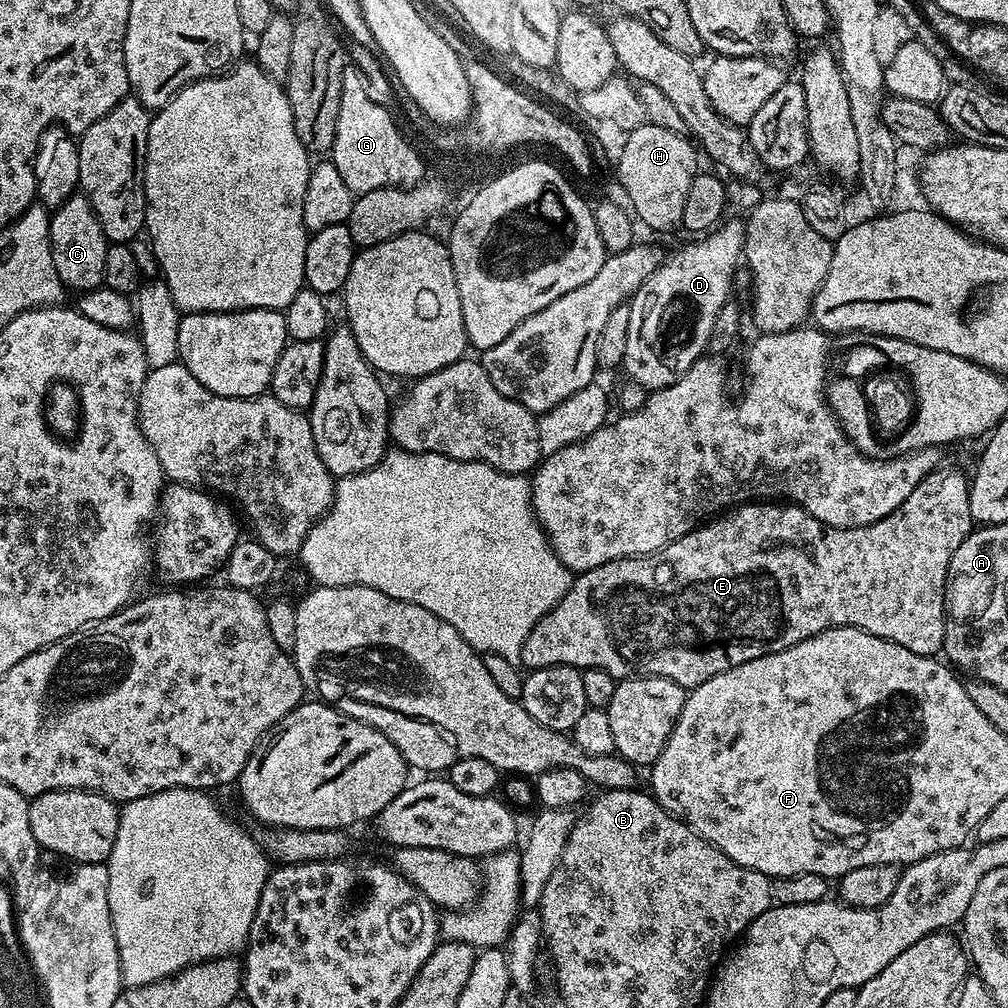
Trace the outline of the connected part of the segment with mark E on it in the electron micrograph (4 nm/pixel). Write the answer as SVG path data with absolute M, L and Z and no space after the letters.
M936 467L913 490L910 498L902 502L898 511L861 528L826 528L803 508L797 508L788 502L749 502L733 507L727 514L717 515L701 523L674 543L667 544L659 552L653 552L651 556L627 556L625 560L606 562L594 570L579 573L555 609L554 616L560 621L547 621L548 648L560 655L557 656L559 663L567 664L570 668L605 668L611 676L617 678L665 676L667 680L673 680L685 690L697 688L702 682L734 666L742 666L742 662L762 658L767 652L786 650L800 640L825 632L827 628L860 628L898 646L906 646L906 650L914 654L935 657L944 647L944 598L948 586L950 558L954 550L958 550L958 546L962 546L962 542L974 530L968 505L969 483L969 477L963 476L956 468Z

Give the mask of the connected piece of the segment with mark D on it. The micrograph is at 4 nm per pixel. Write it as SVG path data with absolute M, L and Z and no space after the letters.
M725 219L723 223L719 225L715 230L709 231L707 235L705 235L703 238L696 238L693 240L696 240L693 242L693 244L684 244L681 246L680 249L677 250L676 253L673 254L672 257L661 259L660 264L658 267L654 270L654 274L650 274L650 278L646 278L646 282L642 282L642 286L638 291L635 292L634 295L632 295L632 299L630 303L628 304L628 309L630 310L630 330L626 330L626 354L624 355L624 363L622 365L623 371L628 371L628 374L626 374L628 380L633 380L634 382L638 382L641 384L643 388L647 388L649 390L655 390L658 388L665 388L666 386L670 386L674 382L678 382L678 378L682 378L682 374L686 374L686 370L690 370L690 366L694 366L694 362L696 360L701 359L705 355L706 349L708 347L708 339L710 338L710 330L714 330L714 318L718 318L718 310L722 310L722 306L724 304L729 303L730 296L728 296L728 276L732 275L736 270L736 263L741 263L742 257L744 255L744 226L745 221L743 219L740 220L728 220Z

